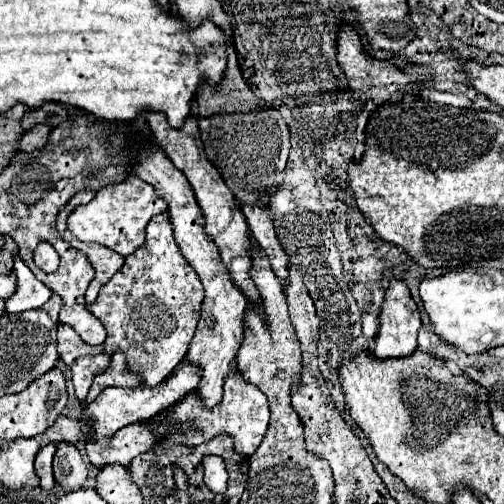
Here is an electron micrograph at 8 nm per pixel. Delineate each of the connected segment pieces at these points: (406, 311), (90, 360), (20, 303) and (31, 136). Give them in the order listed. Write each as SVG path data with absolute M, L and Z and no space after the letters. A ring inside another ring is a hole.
M388 271L384 273L384 279L388 279L388 289L384 293L384 303L382 303L382 309L380 309L380 329L376 333L376 339L374 339L374 355L376 357L408 357L410 353L414 353L414 349L418 347L418 329L422 325L420 321L420 311L418 311L418 305L416 301L412 299L410 295L410 289L404 281L396 279L394 275L390 275Z
M100 353L100 355L78 357L74 361L74 365L72 365L72 382L76 396L83 405L85 405L85 398L90 387L92 387L94 377L110 367L110 359L112 359L110 353Z
M14 255L14 273L18 277L18 289L10 301L6 301L6 313L22 313L26 309L38 309L48 301L48 287L34 277L20 255Z
M36 125L32 131L28 131L28 133L22 135L20 151L32 153L32 151L42 149L42 147L48 143L48 135L50 135L50 131L52 131L50 125Z

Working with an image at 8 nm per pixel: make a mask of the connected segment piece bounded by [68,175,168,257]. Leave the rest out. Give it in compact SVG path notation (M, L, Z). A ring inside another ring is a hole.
M130 175L122 183L100 189L88 205L78 207L70 215L68 227L80 241L96 241L96 243L106 245L108 249L120 253L122 257L128 257L144 243L148 221L152 217L156 217L158 213L166 211L166 207L168 207L166 201L154 191L152 185L148 185L146 181L142 181L136 175Z

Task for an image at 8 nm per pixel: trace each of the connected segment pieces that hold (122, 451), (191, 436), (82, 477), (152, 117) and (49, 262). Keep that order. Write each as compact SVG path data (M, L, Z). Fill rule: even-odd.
M132 423L108 439L88 441L86 455L96 469L104 469L106 465L128 467L136 455L150 449L150 441L154 441L154 437L150 437L146 423Z
M236 367L230 369L224 381L224 397L218 405L214 405L214 409L208 409L200 395L190 393L180 403L150 417L152 423L158 423L156 429L158 439L168 447L172 445L198 447L200 443L206 443L218 435L230 435L234 439L234 451L238 451L244 457L250 457L262 443L262 437L268 427L268 419L270 419L270 409L266 395L262 395L258 387L248 383Z
M56 443L56 455L54 455L54 477L58 485L62 485L68 491L76 491L84 487L86 483L86 463L82 461L80 451L74 443Z
M146 113L144 117L146 117L144 121L150 125L150 131L154 133L154 139L160 145L160 149L170 157L170 161L190 181L190 185L192 185L192 189L196 193L198 205L200 205L200 209L204 213L204 219L206 219L204 231L218 245L222 263L228 267L232 281L236 281L236 285L242 289L242 293L246 295L246 299L254 307L260 307L258 289L254 289L254 283L250 281L250 265L252 265L252 259L248 255L248 249L250 249L252 243L250 243L250 231L248 231L248 225L246 225L246 217L244 217L244 213L240 209L240 203L234 199L234 195L226 187L224 179L220 177L220 173L214 169L214 165L204 155L204 145L202 145L200 135L198 135L198 131L200 131L198 129L198 119L188 117L184 121L184 127L182 129L174 129L174 127L170 127L166 115L162 115L162 113Z
M40 243L34 253L36 253L36 265L42 271L54 273L58 269L58 253L52 249L50 243Z

